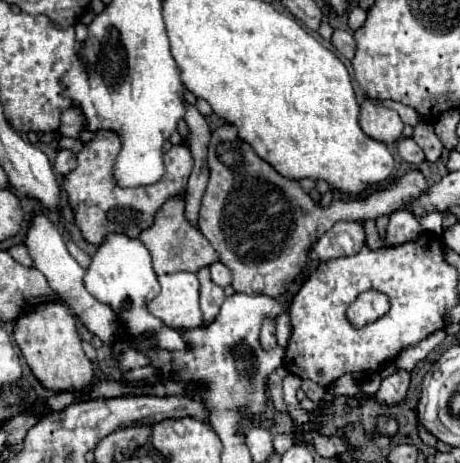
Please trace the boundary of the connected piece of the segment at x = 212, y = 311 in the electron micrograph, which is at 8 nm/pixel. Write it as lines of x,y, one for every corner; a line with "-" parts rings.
202,267
198,273
196,273
198,281
200,281
200,309
204,313
204,323
202,325
208,325
216,319
226,295
224,295
224,289
218,287
212,279
210,279
210,267

